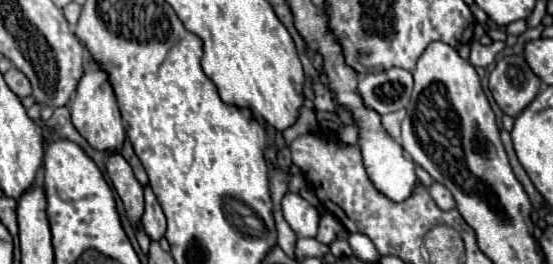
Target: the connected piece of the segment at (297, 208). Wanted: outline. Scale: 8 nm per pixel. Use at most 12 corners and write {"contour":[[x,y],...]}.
{"contour":[[296,192],[282,198],[282,214],[300,238],[318,230],[318,210]]}

